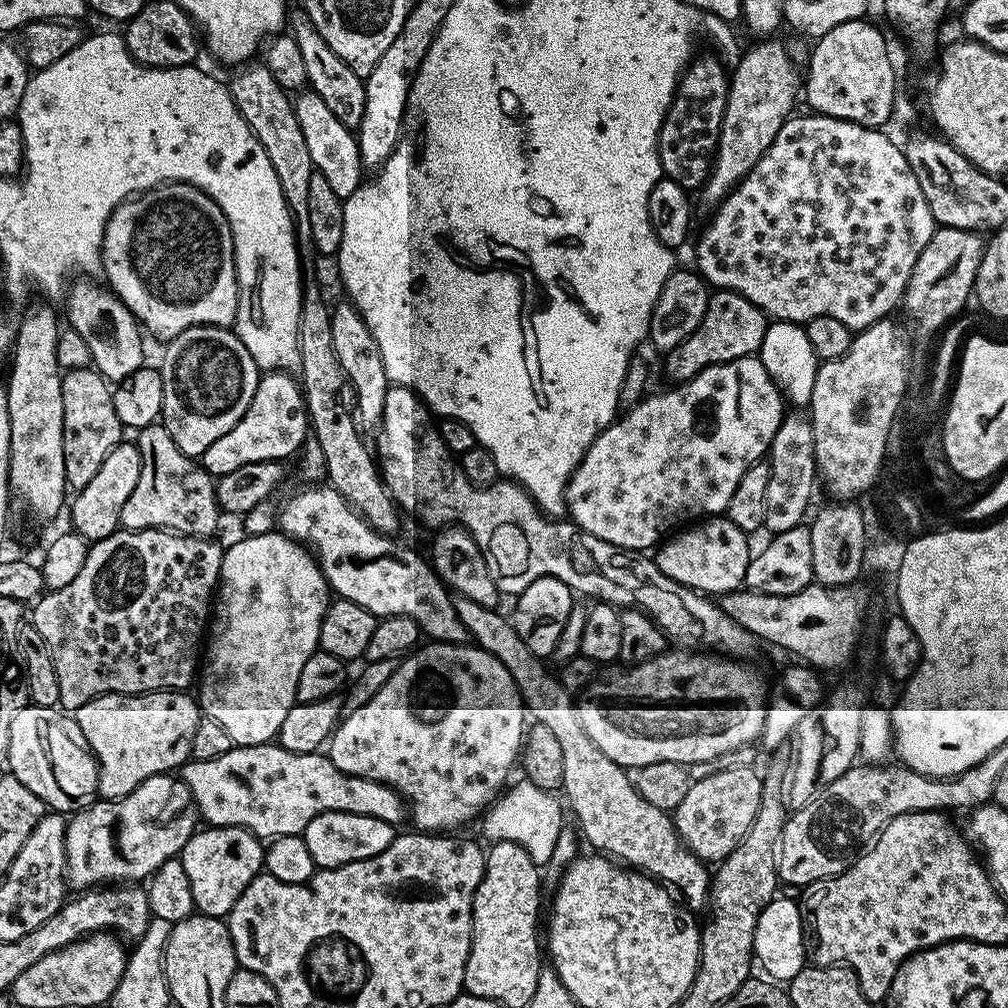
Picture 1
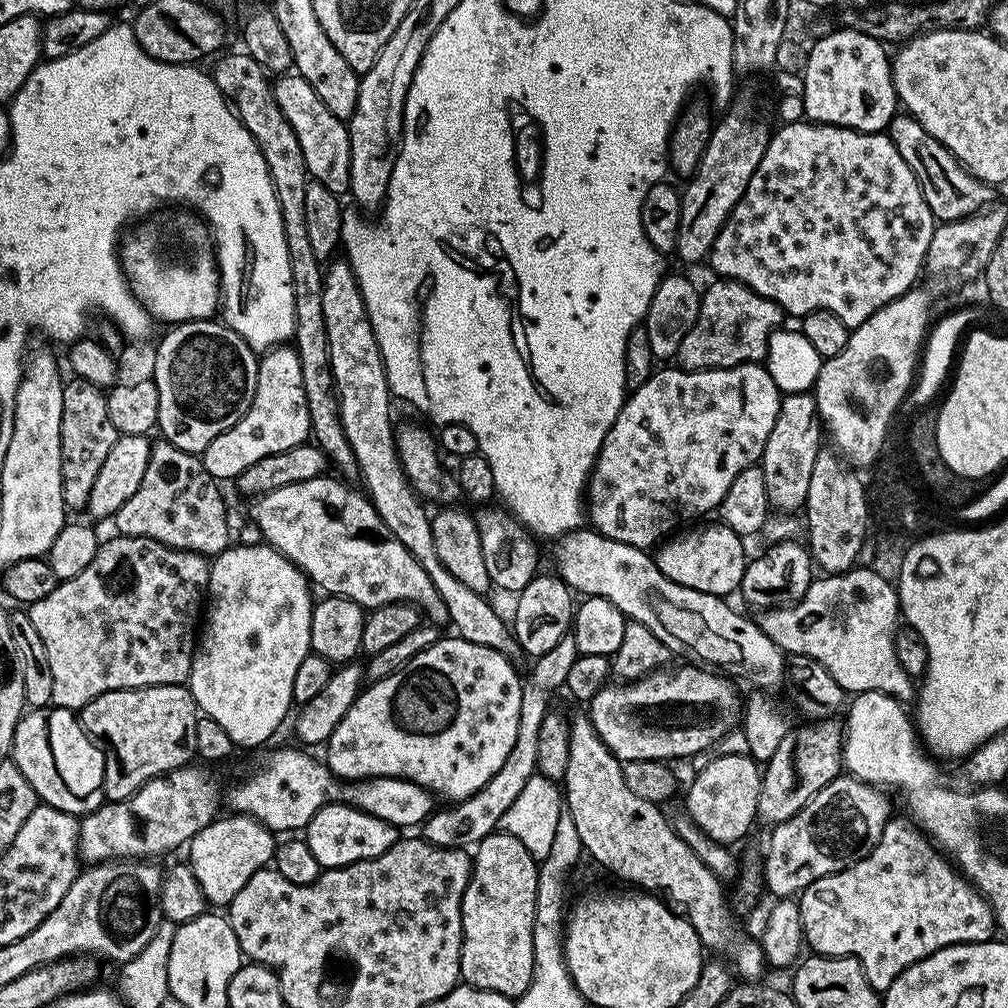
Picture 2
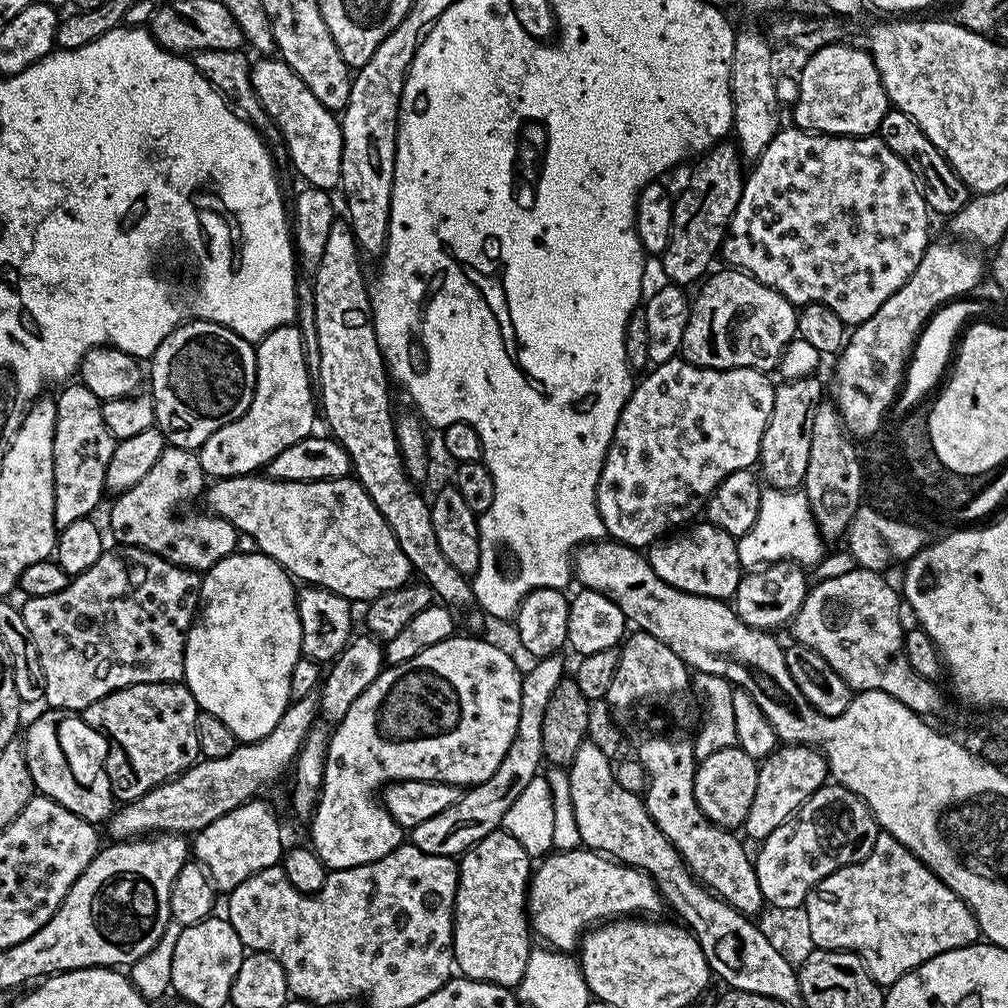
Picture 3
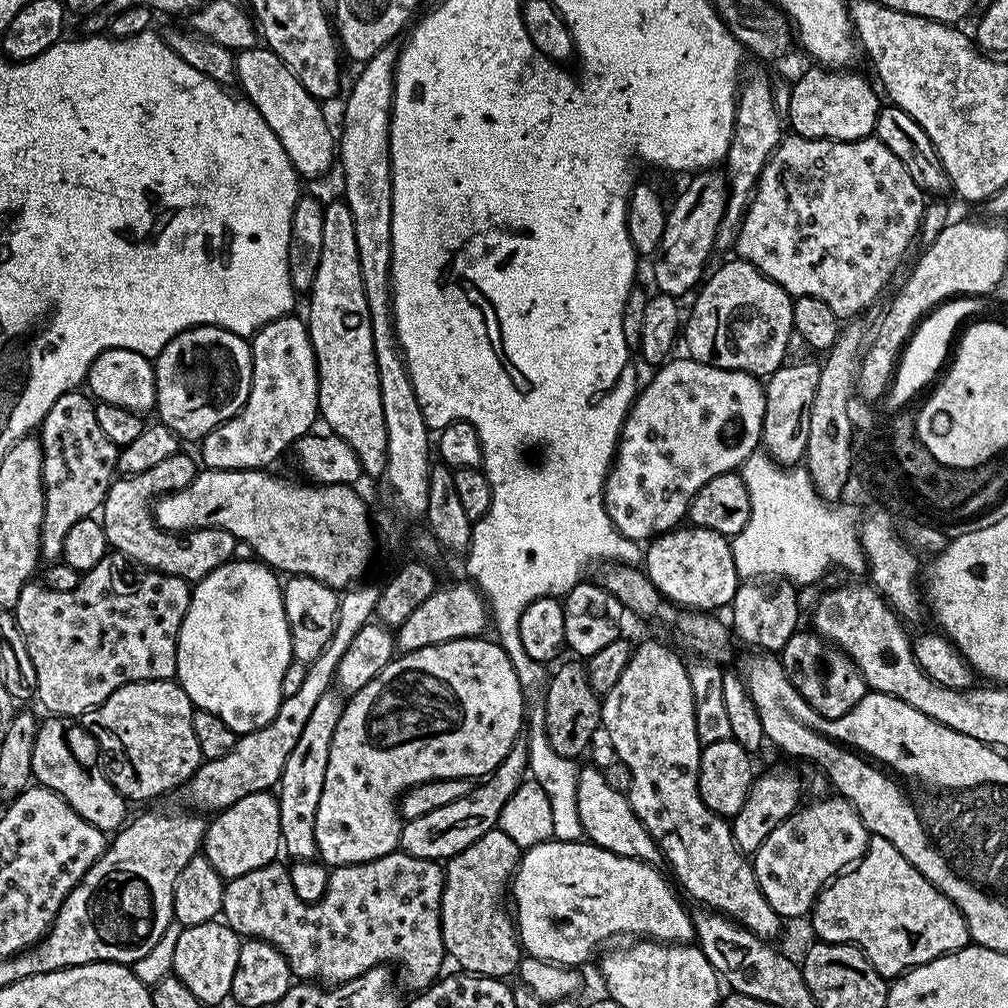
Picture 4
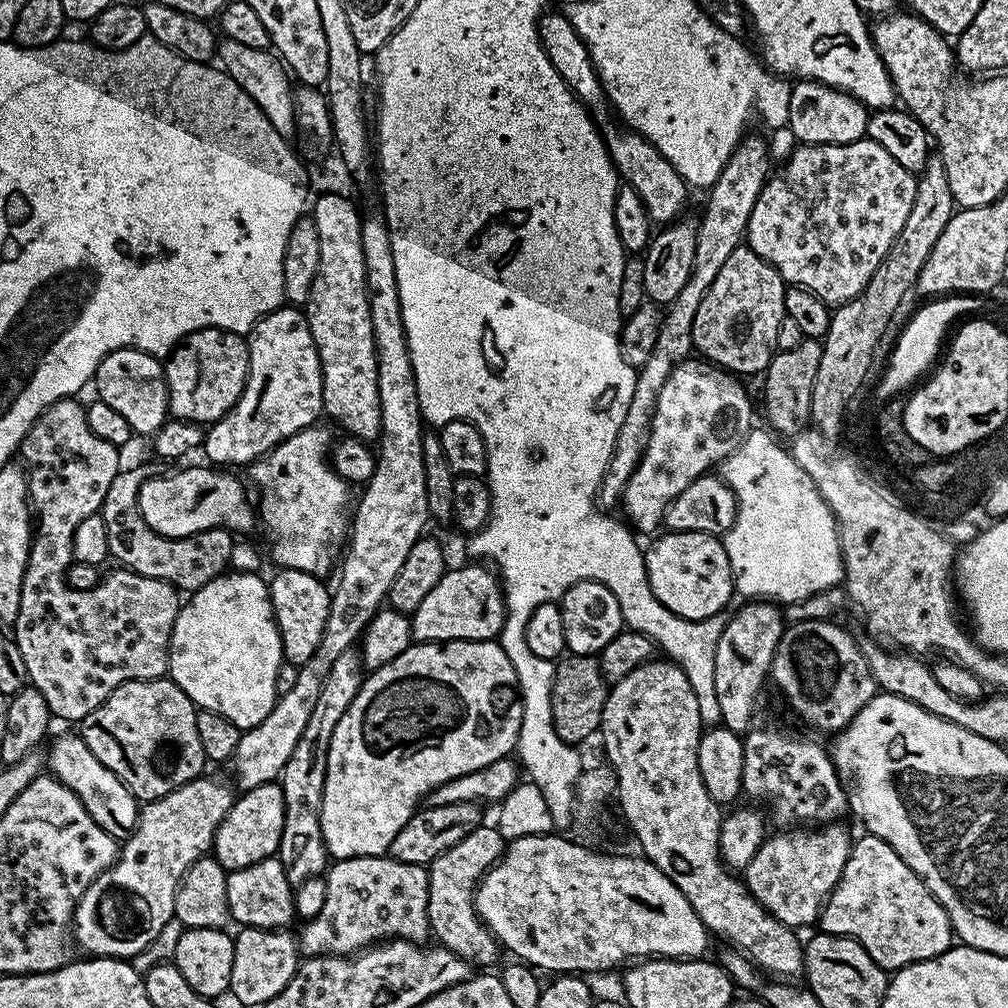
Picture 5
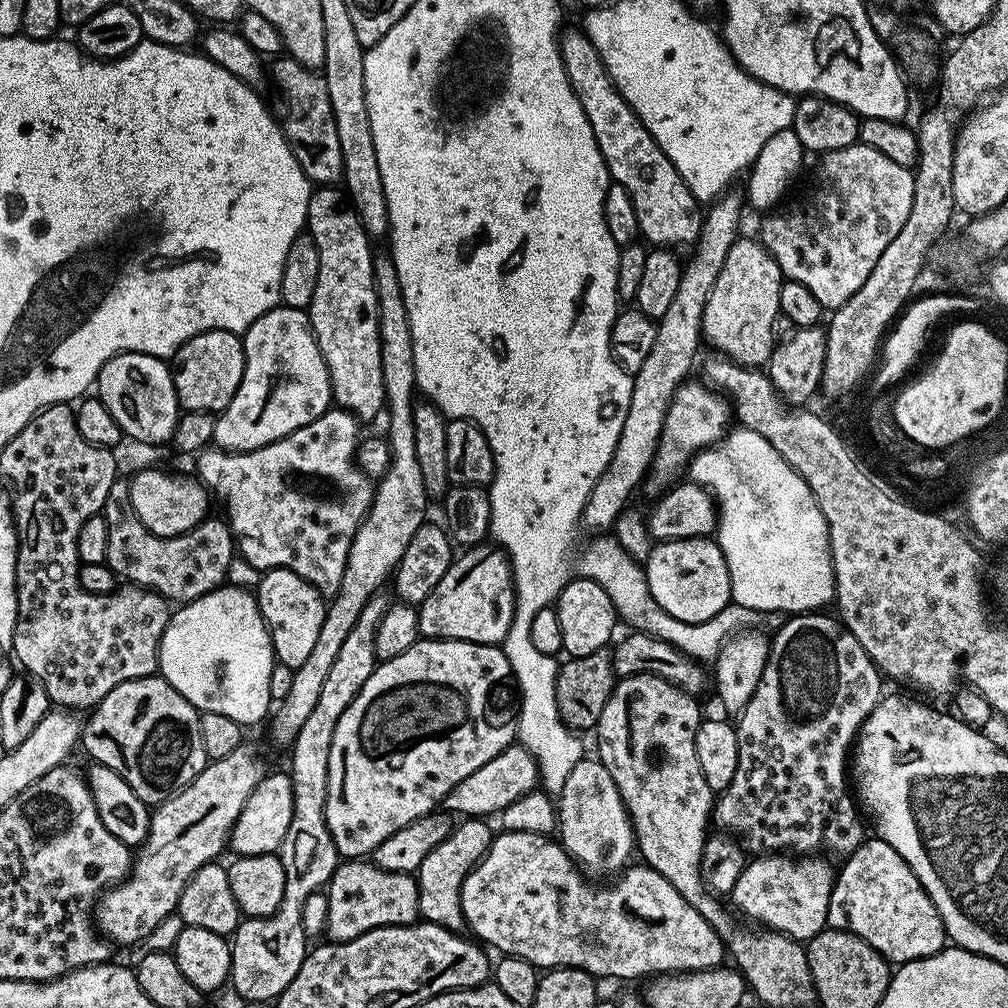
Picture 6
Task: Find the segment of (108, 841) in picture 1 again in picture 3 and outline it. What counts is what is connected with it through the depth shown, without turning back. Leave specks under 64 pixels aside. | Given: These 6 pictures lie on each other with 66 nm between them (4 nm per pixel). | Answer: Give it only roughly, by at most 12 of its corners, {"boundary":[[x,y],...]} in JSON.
{"boundary":[[292,700],[266,738],[197,759],[113,811],[113,841],[195,834],[293,767],[317,723]]}

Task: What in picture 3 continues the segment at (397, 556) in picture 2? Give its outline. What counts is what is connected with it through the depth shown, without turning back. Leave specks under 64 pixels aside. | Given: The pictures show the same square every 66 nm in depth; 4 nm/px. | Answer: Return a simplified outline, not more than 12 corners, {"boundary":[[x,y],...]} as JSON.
{"boundary":[[351,475],[207,485],[211,515],[349,602],[413,579]]}

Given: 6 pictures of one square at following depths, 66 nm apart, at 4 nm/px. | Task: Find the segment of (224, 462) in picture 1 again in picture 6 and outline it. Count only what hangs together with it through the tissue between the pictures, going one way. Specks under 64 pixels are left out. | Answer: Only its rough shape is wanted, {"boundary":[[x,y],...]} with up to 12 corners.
{"boundary":[[305,309],[242,339],[242,382],[215,447],[249,452],[333,403]]}

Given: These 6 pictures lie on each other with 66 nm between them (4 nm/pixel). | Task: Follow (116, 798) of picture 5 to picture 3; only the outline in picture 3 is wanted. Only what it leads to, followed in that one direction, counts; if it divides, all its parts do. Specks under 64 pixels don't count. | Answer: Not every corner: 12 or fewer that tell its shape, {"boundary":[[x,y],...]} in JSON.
{"boundary":[[48,708],[22,732],[41,796],[103,825],[108,739]]}

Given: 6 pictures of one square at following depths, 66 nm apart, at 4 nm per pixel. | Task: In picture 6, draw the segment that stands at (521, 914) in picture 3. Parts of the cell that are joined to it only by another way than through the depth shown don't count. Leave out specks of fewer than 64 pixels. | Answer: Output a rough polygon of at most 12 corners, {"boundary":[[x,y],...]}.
{"boundary":[[464,818],[415,873],[427,923],[465,927],[460,891],[488,853],[487,819]]}

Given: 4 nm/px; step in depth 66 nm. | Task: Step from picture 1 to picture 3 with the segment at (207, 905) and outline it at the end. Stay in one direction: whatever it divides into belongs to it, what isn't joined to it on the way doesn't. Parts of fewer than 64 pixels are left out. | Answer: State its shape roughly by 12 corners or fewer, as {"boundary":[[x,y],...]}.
{"boundary":[[263,799],[195,833],[221,893],[281,863],[286,843]]}

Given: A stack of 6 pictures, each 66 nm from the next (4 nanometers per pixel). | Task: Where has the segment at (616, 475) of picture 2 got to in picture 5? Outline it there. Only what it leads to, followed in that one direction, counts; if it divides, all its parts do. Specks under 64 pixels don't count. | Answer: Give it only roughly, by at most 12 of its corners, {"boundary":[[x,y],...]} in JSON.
{"boundary":[[696,358],[666,378],[622,497],[655,533],[690,482],[753,431],[733,373]]}

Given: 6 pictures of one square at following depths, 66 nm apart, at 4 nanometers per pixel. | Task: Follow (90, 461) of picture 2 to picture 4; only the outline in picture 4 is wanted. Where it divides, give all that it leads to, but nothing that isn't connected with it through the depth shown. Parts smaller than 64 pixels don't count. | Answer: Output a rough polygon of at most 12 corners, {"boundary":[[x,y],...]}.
{"boundary":[[62,394],[39,426],[43,555],[103,505],[118,449],[96,404]]}

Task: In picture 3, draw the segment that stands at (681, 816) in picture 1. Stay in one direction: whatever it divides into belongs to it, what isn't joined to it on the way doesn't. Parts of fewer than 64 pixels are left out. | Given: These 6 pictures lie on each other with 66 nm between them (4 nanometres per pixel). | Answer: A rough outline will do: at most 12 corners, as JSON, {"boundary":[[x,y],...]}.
{"boundary":[[739,746],[696,765],[694,798],[720,828],[743,825],[758,762]]}

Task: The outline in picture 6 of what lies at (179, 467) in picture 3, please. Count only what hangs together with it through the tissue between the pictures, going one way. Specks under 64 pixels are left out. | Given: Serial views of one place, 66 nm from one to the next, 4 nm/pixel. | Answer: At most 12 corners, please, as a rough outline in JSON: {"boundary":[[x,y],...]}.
{"boundary":[[124,482],[102,515],[117,577],[177,605],[227,581],[227,523],[156,536]]}

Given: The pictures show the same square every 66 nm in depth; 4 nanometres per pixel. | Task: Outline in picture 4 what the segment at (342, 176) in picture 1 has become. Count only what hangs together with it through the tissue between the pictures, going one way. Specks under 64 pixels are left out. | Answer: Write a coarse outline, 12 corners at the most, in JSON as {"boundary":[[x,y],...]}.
{"boundary":[[267,46],[235,53],[243,95],[297,176],[333,167],[321,101]]}

